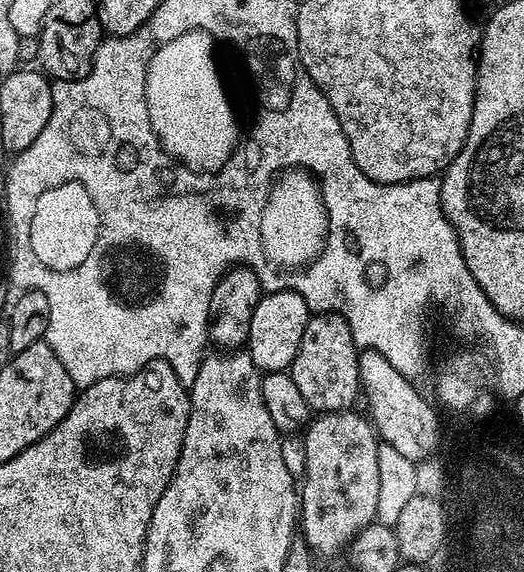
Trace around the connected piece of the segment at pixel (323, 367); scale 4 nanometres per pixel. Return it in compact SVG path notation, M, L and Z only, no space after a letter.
M309 318L308 324L310 329L305 329L302 333L302 341L300 342L300 348L298 353L294 357L290 368L290 374L294 385L298 387L298 393L308 403L309 408L313 412L323 413L326 411L346 411L353 406L352 403L361 394L360 390L360 368L358 366L358 349L346 349L344 347L344 353L342 353L342 343L338 341L340 337L334 337L332 339L332 331L338 333L338 329L332 329L332 321L330 321L330 327L322 327L322 321L316 323L313 319Z

